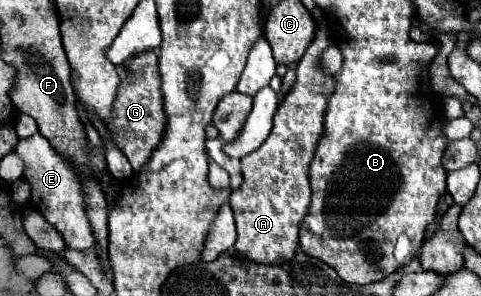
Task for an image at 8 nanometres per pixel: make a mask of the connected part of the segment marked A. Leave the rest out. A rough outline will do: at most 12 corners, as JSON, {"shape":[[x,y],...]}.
{"shape":[[317,27],[269,137],[241,159],[235,251],[283,265],[311,205],[335,77]]}

